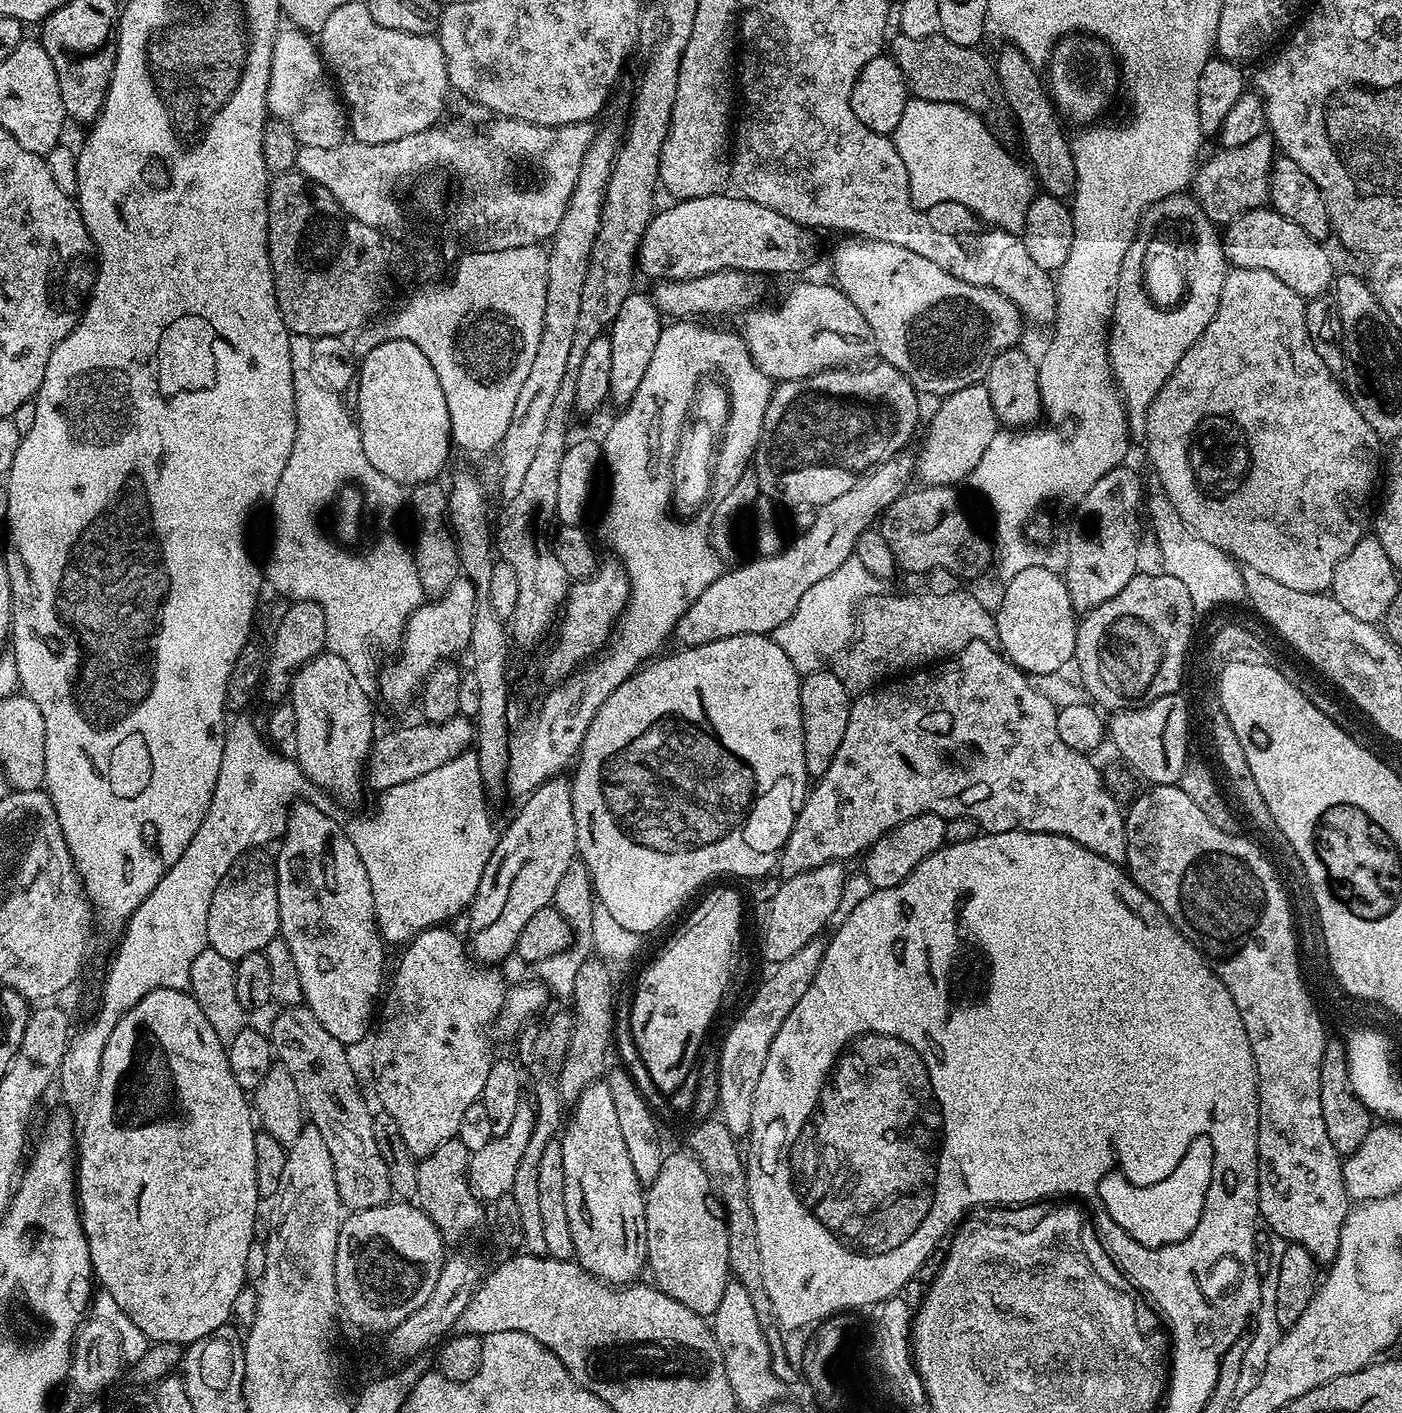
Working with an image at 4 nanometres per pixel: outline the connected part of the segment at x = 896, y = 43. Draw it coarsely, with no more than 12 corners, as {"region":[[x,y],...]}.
{"region":[[942,34],[890,40],[913,97],[1014,132],[997,65]]}

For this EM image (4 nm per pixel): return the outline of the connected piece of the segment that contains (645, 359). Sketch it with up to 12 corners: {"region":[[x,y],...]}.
{"region":[[633,290],[607,333],[609,401],[626,406],[654,358],[662,313]]}

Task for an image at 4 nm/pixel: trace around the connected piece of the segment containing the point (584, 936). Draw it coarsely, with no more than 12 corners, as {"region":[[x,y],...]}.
{"region":[[583,860],[556,887],[554,907],[572,927],[567,950],[534,966],[555,999],[571,999],[593,951],[595,903]]}

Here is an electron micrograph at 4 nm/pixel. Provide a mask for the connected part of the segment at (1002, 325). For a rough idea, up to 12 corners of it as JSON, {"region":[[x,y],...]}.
{"region":[[867,238],[832,252],[883,363],[925,397],[1021,342],[1000,292]]}

